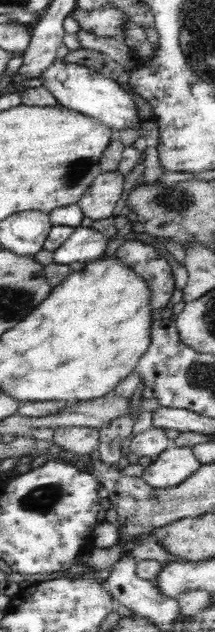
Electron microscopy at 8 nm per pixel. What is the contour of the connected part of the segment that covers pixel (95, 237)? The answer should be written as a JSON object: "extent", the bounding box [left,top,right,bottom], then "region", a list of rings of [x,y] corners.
{"extent":[54,226,107,265],"region":[[[78,226],[74,233],[54,250],[54,262],[69,265],[71,262],[93,262],[105,255],[107,237],[93,227]]]}

